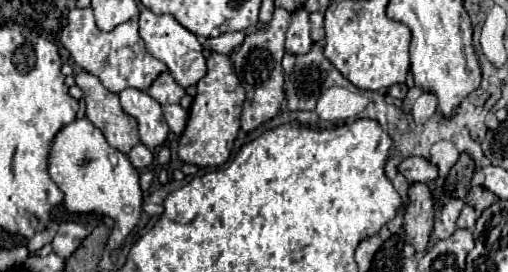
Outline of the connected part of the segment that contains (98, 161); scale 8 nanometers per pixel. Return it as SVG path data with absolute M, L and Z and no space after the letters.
M84 117L74 119L54 135L48 157L48 173L64 193L64 207L70 213L98 213L110 215L114 219L114 229L110 233L106 249L110 253L120 249L128 233L138 223L142 205L140 173L132 167L128 157L110 147L104 133Z

